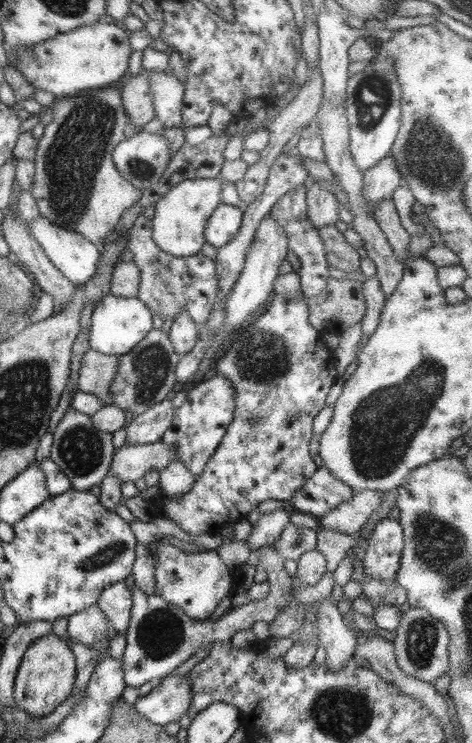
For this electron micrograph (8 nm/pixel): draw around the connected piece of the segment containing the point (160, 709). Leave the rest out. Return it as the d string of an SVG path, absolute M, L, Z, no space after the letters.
M188 673L164 677L147 695L140 695L133 705L140 717L163 727L179 721L186 714L192 714Z

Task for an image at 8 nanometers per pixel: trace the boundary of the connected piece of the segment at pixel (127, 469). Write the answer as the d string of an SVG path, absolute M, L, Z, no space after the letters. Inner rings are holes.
M162 440L145 445L125 444L114 450L109 473L122 479L122 482L134 482L148 470L160 471L174 460L174 445L166 445Z

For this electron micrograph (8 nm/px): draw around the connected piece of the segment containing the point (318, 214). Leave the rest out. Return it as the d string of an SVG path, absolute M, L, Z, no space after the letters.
M314 183L306 194L307 208L306 215L312 221L312 225L320 230L324 225L332 225L338 220L338 208L340 204L338 199L332 194L332 191L320 187Z

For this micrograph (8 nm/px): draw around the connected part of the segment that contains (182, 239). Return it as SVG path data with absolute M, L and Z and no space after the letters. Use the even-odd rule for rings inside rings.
M189 178L173 186L154 204L154 218L152 218L152 238L166 253L173 256L185 257L201 252L206 244L204 230L206 222L217 206L222 202L222 179Z

